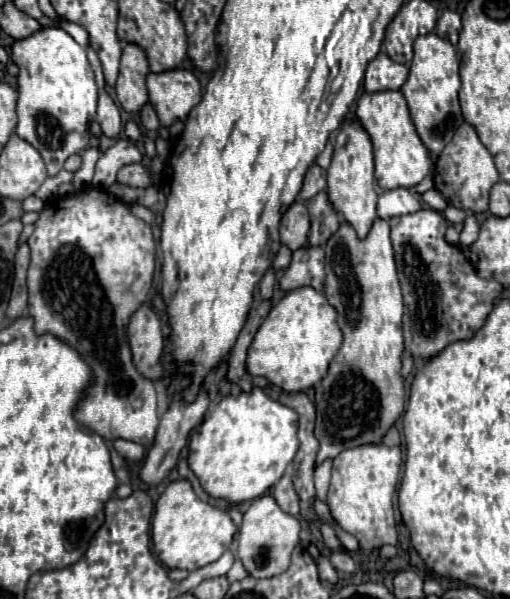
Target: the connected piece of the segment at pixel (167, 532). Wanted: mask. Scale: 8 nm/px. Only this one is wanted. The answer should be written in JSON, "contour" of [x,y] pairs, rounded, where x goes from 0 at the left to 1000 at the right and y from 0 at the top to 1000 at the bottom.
{"contour":[[[369,801],[333,805],[306,838],[298,908],[314,938],[329,948],[357,948],[376,955],[412,938],[424,938],[443,918],[455,915],[463,888],[467,878],[455,871],[451,858],[392,835]]]}

